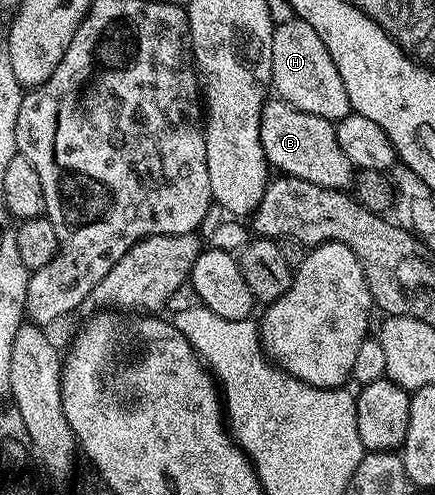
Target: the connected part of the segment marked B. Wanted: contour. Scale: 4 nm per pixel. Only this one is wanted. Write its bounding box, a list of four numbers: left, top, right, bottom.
[260,98,356,191]

